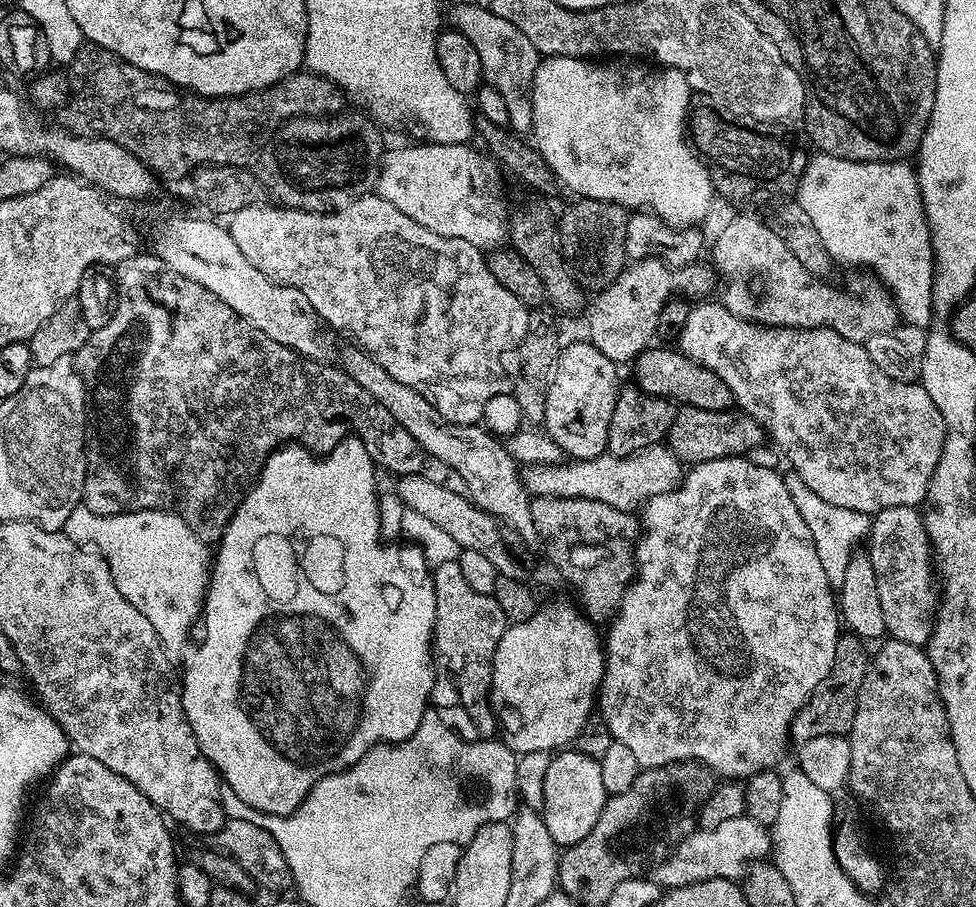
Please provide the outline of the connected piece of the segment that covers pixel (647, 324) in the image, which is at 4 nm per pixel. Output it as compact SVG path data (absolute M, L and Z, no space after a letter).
M638 260L629 263L624 271L610 282L610 286L599 289L588 308L587 339L606 358L617 362L635 361L649 347L652 335L657 335L658 314L666 301L674 294L680 298L704 298L714 284L714 276L707 263L693 262L683 268L673 268L663 260Z

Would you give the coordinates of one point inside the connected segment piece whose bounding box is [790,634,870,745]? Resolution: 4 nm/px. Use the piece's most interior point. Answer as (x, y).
(830, 709)

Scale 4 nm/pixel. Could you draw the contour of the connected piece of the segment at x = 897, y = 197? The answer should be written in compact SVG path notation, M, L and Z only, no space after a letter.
M823 154L813 157L799 173L794 196L814 222L814 230L818 230L818 238L822 238L833 261L869 268L891 293L899 317L914 326L926 325L934 318L934 261L915 167L903 160L862 162Z

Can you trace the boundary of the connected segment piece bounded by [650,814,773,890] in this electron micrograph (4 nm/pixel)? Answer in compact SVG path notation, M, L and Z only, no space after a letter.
M745 814L729 818L717 828L694 830L651 869L650 876L664 890L690 886L694 882L706 882L710 878L739 881L751 865L765 859L772 851L769 829Z

